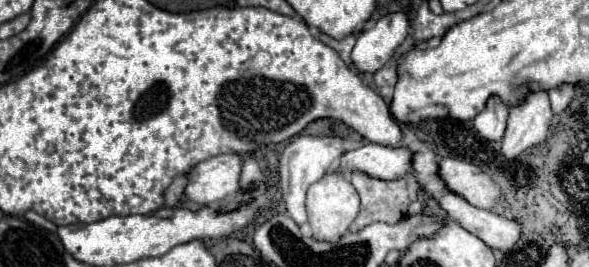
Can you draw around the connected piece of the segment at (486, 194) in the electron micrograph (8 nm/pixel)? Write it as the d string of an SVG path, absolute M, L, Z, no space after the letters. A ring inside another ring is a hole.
M442 159L440 175L448 189L462 195L470 205L480 209L494 209L500 201L500 187L480 167L462 159Z

